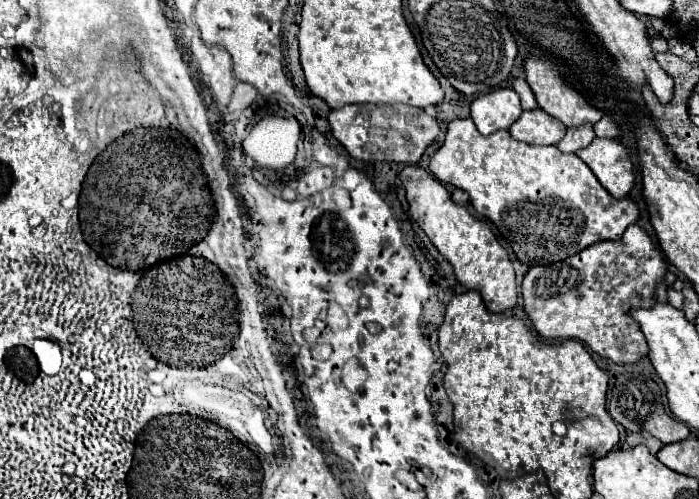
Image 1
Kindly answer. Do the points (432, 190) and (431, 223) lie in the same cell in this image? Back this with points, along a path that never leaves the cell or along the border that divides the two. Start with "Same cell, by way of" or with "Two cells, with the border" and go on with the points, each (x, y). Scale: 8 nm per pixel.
Same cell, by way of (432, 205)

